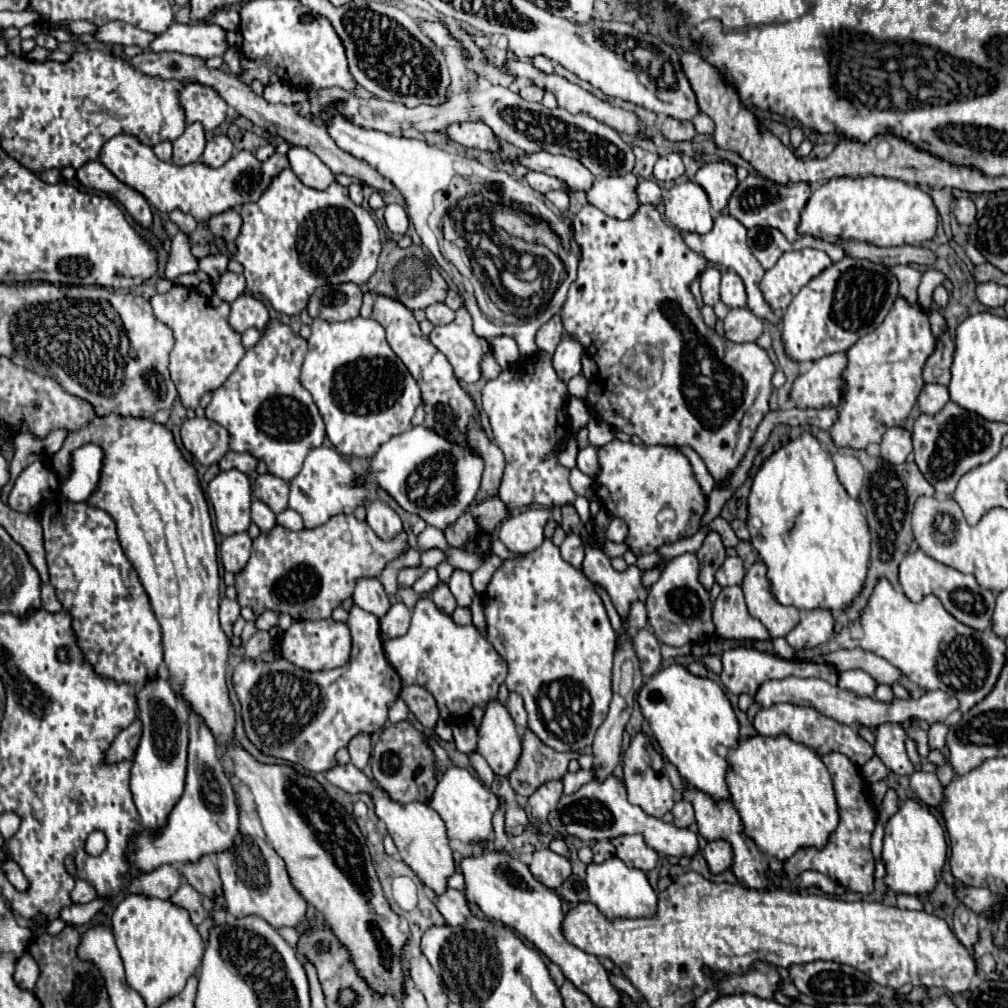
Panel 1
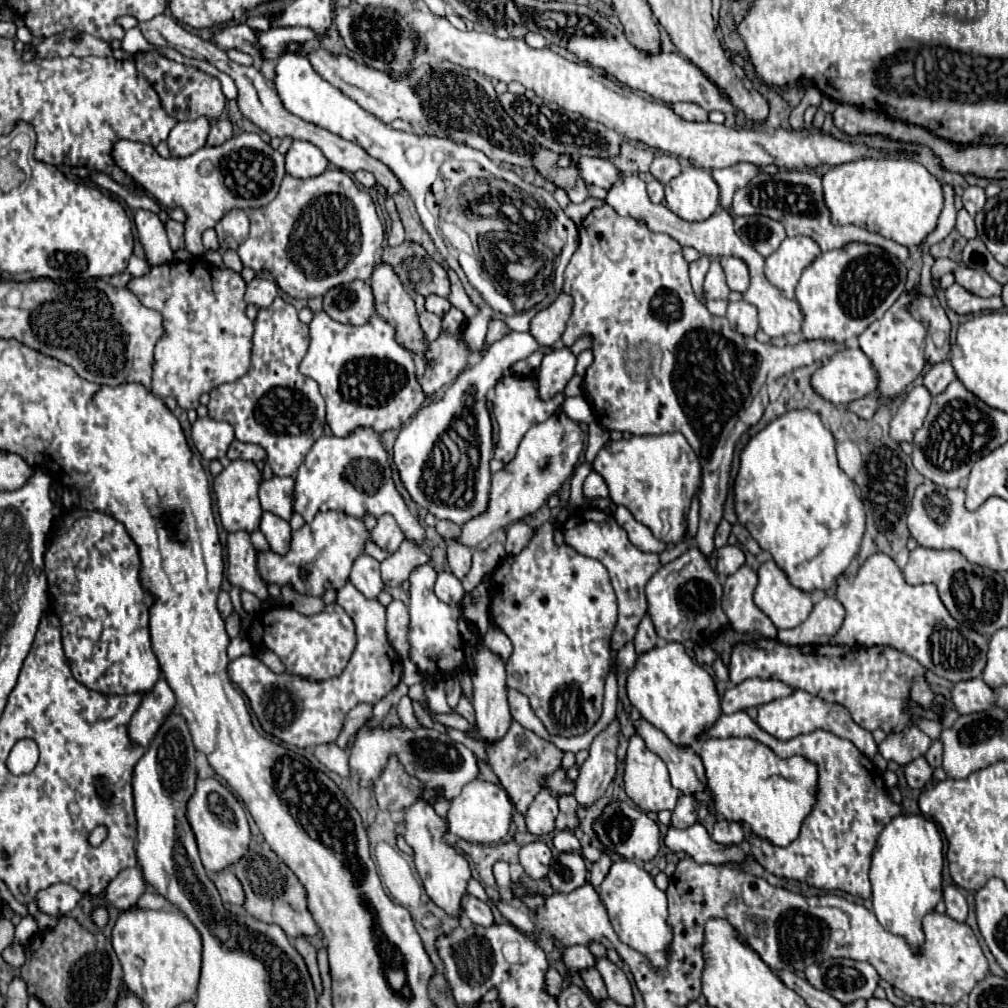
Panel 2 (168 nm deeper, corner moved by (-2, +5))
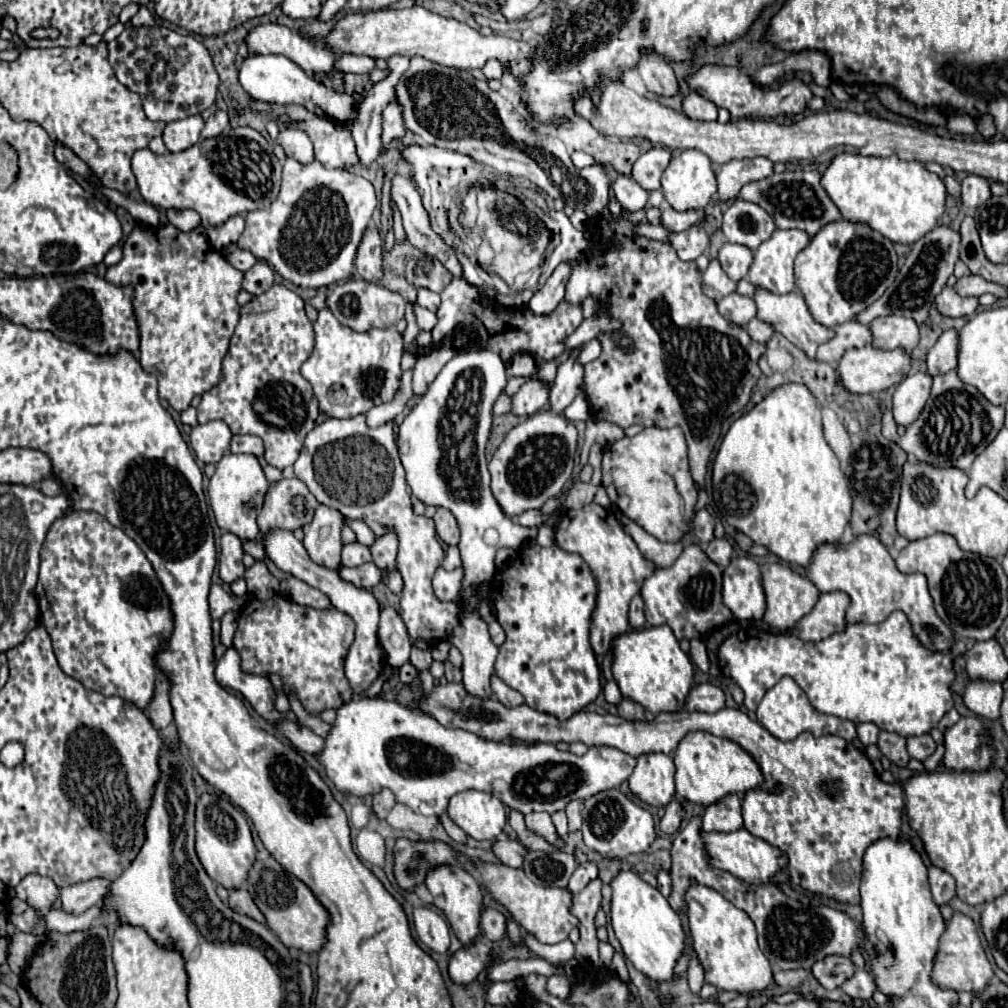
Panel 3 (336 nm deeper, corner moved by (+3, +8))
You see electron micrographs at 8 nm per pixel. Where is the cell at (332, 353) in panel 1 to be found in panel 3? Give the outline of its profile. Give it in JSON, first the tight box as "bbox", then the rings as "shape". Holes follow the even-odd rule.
{"bbox":[301,310,403,418],"shape":[[[321,310],[315,328],[315,350],[311,358],[301,366],[301,374],[311,382],[315,398],[319,400],[319,408],[331,418],[353,418],[357,414],[365,414],[369,408],[389,402],[399,388],[401,378],[401,350],[403,350],[403,336],[395,328],[371,328],[367,332],[355,332],[347,326],[341,326],[339,320],[331,314],[331,310]]]}

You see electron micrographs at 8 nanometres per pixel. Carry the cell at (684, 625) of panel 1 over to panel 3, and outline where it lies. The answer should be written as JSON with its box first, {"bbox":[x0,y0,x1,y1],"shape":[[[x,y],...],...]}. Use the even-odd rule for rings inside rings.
{"bbox":[641,544,733,640],"shape":[[[685,544],[681,556],[669,568],[657,568],[641,588],[645,600],[645,618],[649,626],[667,624],[677,640],[701,638],[713,628],[727,624],[733,612],[721,600],[723,568],[713,564],[699,544]]]}

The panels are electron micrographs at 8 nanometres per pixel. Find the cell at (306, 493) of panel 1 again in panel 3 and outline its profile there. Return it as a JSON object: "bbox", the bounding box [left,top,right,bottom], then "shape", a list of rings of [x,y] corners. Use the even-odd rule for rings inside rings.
{"bbox":[295,414,461,646],"shape":[[[363,414],[353,416],[353,418],[345,418],[345,420],[327,418],[325,422],[317,424],[307,434],[305,444],[301,448],[301,454],[295,462],[295,476],[307,484],[309,492],[317,498],[319,504],[325,504],[329,508],[339,510],[347,520],[363,520],[375,532],[375,536],[383,536],[387,530],[395,532],[397,540],[399,540],[399,572],[401,572],[403,582],[405,582],[405,588],[401,594],[399,614],[409,630],[409,636],[411,638],[425,638],[431,646],[435,646],[443,638],[447,638],[449,632],[459,622],[461,608],[455,602],[441,602],[433,596],[431,578],[433,578],[435,570],[439,568],[441,560],[445,558],[445,550],[443,550],[441,542],[437,540],[433,520],[425,518],[425,516],[417,516],[413,512],[411,494],[407,492],[407,482],[405,482],[405,470],[403,470],[399,454],[397,454],[397,440],[395,440],[395,432],[393,432],[393,422],[387,422],[381,428],[371,430],[365,424]]]}

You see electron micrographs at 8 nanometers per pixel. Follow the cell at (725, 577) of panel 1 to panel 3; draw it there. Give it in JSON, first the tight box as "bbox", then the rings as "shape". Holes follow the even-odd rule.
{"bbox":[705,538,733,568],"shape":[[[713,538],[705,548],[705,554],[721,568],[725,568],[731,562],[731,552],[733,548],[725,538]]]}

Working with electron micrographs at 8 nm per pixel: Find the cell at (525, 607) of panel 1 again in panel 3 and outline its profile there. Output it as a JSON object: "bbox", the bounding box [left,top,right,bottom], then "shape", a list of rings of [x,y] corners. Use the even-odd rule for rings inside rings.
{"bbox":[489,544,601,720],"shape":[[[529,544],[523,548],[503,570],[495,572],[489,584],[489,600],[495,606],[495,616],[503,626],[507,640],[499,646],[499,656],[495,662],[495,674],[511,688],[519,690],[525,704],[537,708],[539,712],[549,712],[559,720],[567,720],[601,692],[599,666],[589,644],[591,614],[595,610],[597,584],[589,566],[577,554],[563,552],[557,546],[543,548],[539,544]]]}

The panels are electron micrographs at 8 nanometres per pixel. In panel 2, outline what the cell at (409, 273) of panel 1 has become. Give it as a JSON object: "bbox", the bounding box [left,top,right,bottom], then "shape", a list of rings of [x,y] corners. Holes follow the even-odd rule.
{"bbox":[382,241,450,297],"shape":[[[404,241],[400,247],[384,247],[382,263],[390,263],[390,267],[400,277],[406,291],[414,291],[422,297],[440,295],[448,297],[450,283],[442,265],[438,265],[420,243]]]}

